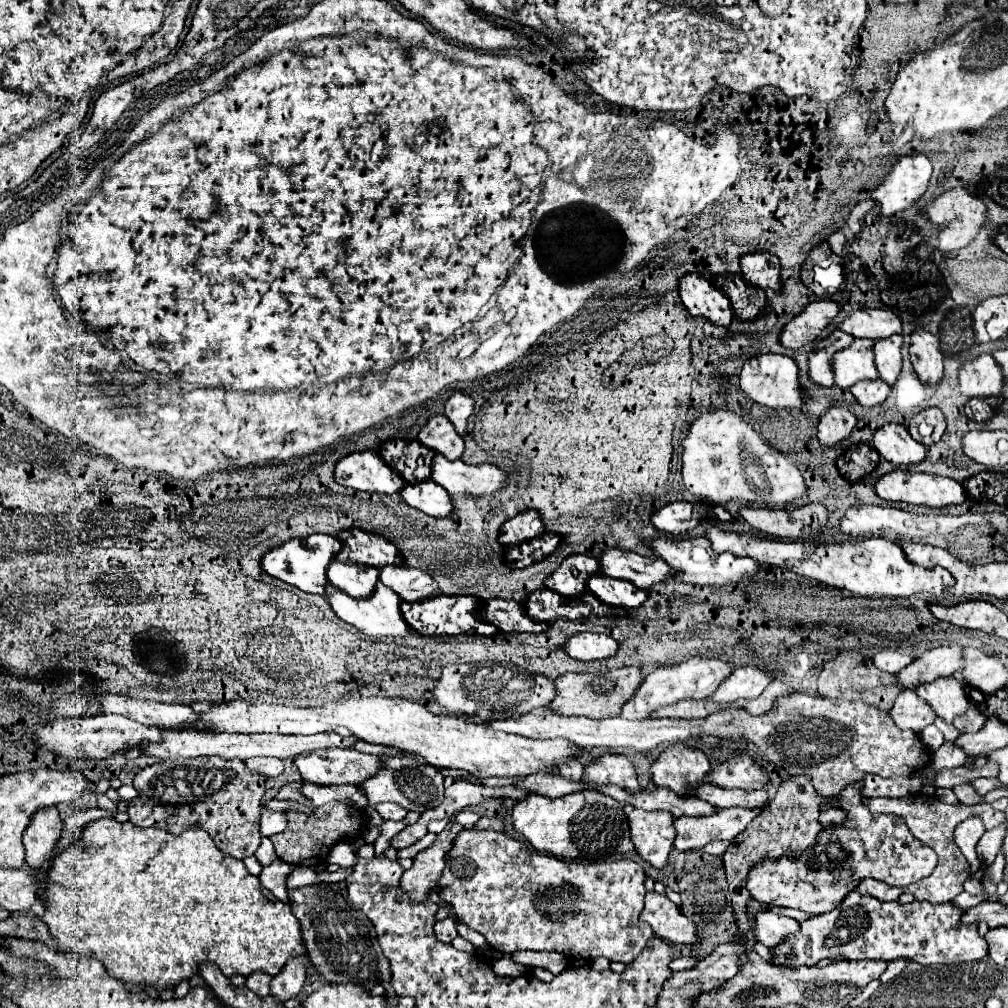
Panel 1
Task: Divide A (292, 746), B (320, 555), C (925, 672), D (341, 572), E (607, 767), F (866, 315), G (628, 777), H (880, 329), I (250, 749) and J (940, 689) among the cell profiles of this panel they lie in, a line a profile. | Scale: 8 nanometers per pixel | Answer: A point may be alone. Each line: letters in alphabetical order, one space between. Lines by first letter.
A I
B
C
D
E G
F H
J

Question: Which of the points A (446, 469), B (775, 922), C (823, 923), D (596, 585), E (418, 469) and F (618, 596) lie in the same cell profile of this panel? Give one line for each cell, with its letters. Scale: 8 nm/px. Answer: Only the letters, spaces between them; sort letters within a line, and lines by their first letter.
A
B
C
D F
E

